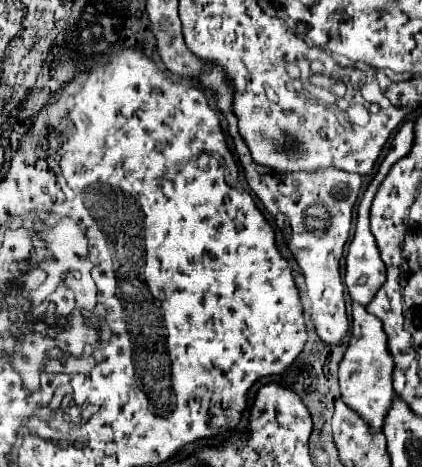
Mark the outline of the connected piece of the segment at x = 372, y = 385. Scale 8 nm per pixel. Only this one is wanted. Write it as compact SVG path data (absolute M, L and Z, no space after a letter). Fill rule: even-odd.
M352 303L352 337L348 343L348 349L344 353L344 359L340 363L338 379L340 379L340 393L346 405L354 409L372 431L382 431L384 417L392 405L394 389L392 389L392 355L386 345L386 335L380 325L378 317L372 317L362 305Z

